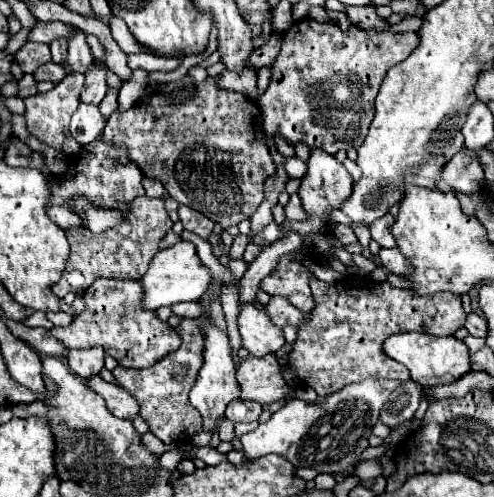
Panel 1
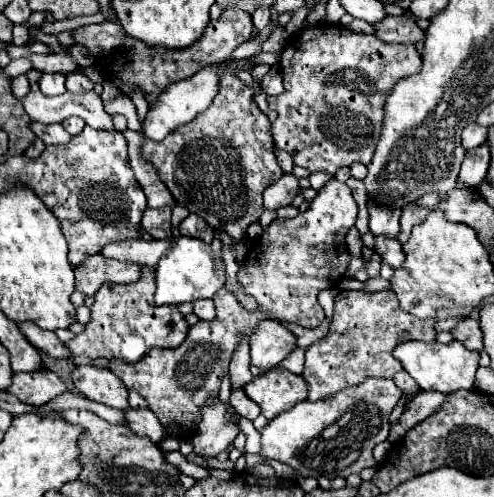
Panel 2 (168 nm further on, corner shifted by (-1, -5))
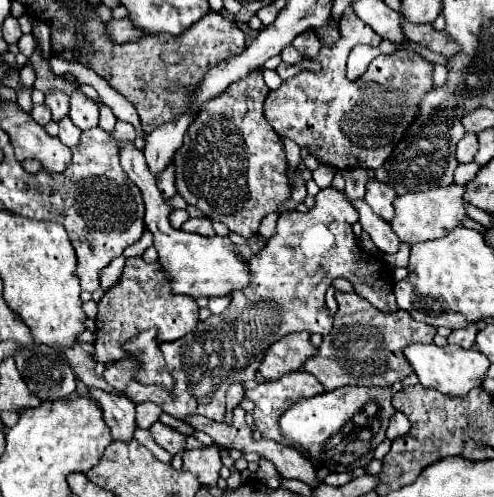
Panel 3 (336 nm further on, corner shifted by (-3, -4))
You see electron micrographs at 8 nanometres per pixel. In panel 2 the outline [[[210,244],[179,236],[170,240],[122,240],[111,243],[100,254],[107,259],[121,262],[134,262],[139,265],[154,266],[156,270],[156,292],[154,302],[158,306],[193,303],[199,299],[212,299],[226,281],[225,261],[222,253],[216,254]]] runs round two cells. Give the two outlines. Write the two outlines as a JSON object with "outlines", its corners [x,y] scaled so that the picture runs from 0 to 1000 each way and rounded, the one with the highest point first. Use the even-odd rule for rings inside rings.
{"outlines":[[[[362,475],[316,531],[316,588],[312,608],[320,616],[391,610],[403,602],[429,602],[457,565],[455,525],[449,509],[437,511],[425,491]]],[[[352,481],[344,483],[247,483],[225,489],[204,503],[202,511],[217,521],[245,527],[271,527],[281,533],[316,537],[328,511],[350,493]]]]}

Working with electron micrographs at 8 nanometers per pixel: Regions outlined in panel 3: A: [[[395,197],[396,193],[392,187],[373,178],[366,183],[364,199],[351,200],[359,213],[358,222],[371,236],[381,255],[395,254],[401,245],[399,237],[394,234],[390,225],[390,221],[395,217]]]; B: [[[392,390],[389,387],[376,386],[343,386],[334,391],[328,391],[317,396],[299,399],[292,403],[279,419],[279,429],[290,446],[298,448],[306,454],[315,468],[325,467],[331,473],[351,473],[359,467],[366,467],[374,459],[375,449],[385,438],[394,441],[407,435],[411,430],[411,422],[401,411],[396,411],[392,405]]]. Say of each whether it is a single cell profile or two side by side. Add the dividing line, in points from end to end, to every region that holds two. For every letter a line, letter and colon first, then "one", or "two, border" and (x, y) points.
A: two, border (364, 199), (363, 201), (375, 214), (389, 222)
B: two, border (396, 411), (388, 423), (385, 431), (386, 437)

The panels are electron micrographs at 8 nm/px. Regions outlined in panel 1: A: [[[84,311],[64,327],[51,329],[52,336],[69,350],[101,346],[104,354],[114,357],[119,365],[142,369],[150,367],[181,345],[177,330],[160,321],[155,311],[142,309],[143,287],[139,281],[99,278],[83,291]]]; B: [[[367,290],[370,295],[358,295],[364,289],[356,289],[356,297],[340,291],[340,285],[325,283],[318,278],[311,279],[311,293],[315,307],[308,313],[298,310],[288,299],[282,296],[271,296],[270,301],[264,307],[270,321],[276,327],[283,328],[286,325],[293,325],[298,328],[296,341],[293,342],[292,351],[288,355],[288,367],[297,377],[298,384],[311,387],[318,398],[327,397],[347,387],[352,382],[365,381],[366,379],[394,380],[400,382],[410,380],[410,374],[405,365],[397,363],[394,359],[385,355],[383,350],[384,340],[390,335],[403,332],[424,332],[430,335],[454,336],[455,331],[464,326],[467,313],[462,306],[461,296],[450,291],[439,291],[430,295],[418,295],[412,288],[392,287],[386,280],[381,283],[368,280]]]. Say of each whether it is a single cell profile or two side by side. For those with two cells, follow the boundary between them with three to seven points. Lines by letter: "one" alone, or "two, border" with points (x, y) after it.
A: one
B: one

